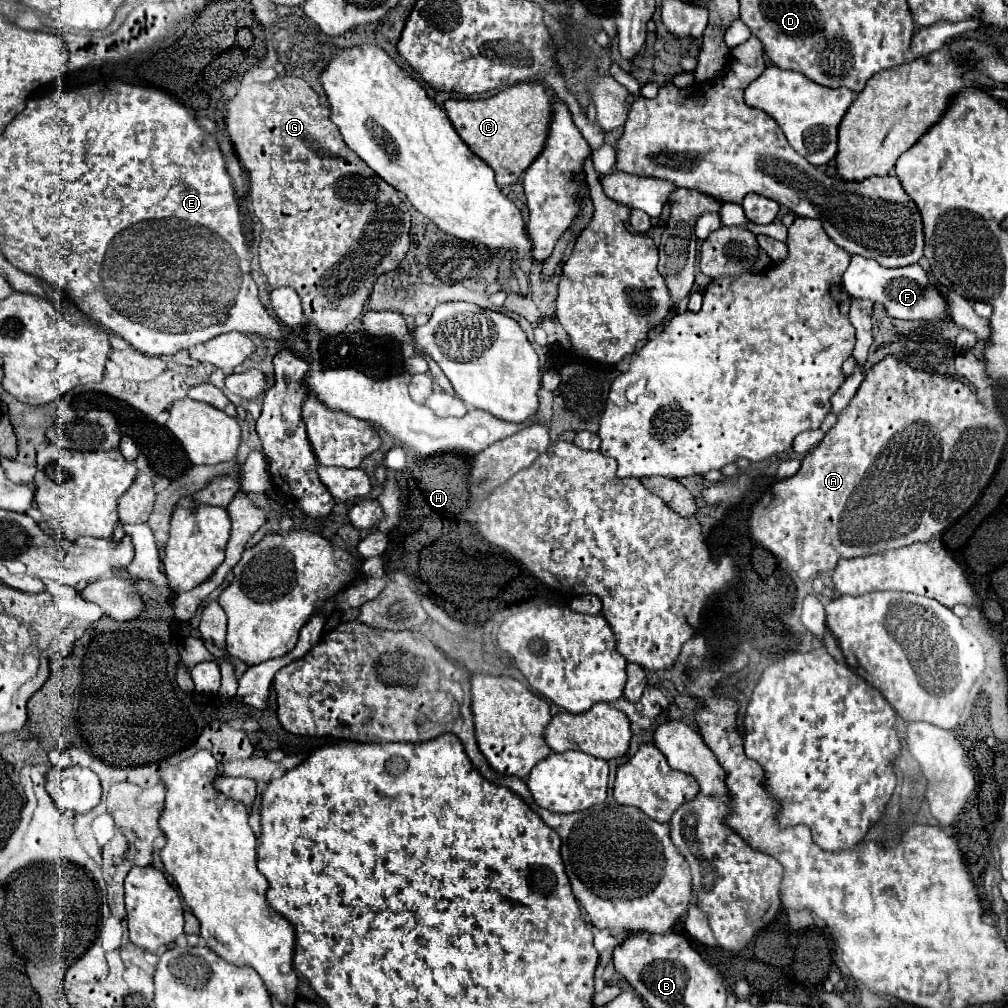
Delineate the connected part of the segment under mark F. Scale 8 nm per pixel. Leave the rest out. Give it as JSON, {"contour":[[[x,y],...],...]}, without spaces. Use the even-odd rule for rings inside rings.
{"contour":[[[852,255],[848,269],[842,275],[842,287],[858,299],[870,299],[886,309],[886,315],[900,321],[948,321],[950,301],[940,291],[940,285],[930,277],[922,265],[906,265],[900,269],[886,269],[880,263],[862,255]]]}

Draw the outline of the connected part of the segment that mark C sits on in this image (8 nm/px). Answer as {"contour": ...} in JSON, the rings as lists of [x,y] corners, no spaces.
{"contour":[[[538,81],[514,85],[490,99],[450,99],[444,103],[444,109],[454,129],[462,135],[462,141],[494,169],[500,187],[512,185],[544,147],[550,119],[550,95]]]}

